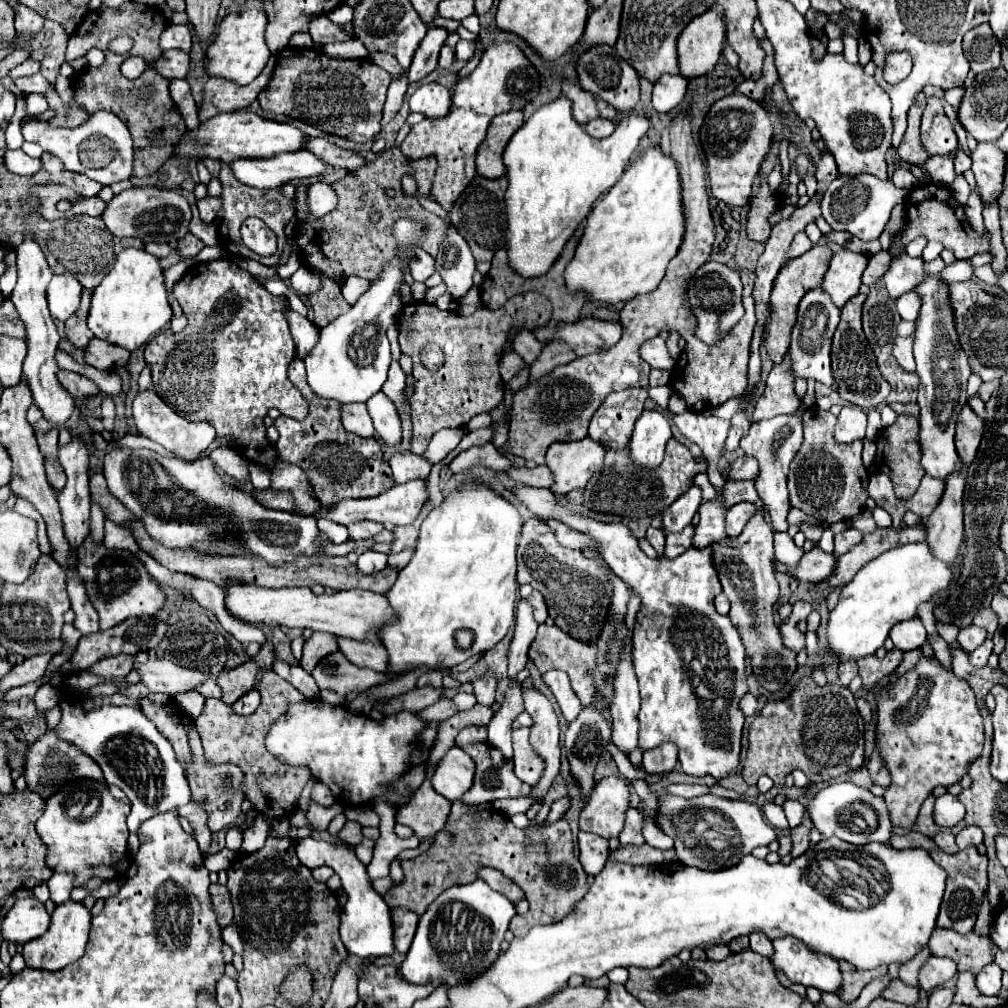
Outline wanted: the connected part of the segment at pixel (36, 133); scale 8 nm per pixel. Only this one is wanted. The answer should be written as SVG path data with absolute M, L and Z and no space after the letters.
M97 111L91 121L77 129L49 129L45 121L27 121L23 125L25 141L33 141L43 147L43 151L61 159L65 169L83 173L101 185L113 185L133 175L133 141L125 123L109 111Z

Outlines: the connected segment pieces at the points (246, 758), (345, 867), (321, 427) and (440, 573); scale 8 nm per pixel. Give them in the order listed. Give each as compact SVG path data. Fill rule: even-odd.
M273 671L263 673L257 689L261 693L261 705L253 715L239 717L233 711L233 707L223 703L221 699L207 699L203 713L195 719L195 727L203 741L205 757L211 763L239 765L245 773L245 785L243 785L245 797L251 799L251 803L257 811L265 813L271 819L277 819L277 817L287 817L297 807L297 801L301 797L303 787L307 785L307 781L311 777L311 771L305 767L291 767L291 765L279 761L275 755L271 755L267 751L265 737L267 737L271 725L277 719L281 719L293 703L305 701L305 695L299 693L291 683L287 683L283 677L279 677Z
M305 837L295 843L297 857L301 859L303 865L315 869L317 865L327 865L331 867L339 877L343 891L347 893L347 905L343 907L340 915L339 934L345 948L349 953L361 955L361 957L389 957L395 951L395 941L393 941L393 921L391 921L391 909L383 901L381 895L375 893L371 887L371 879L367 875L365 865L357 859L355 851L351 845L335 837L335 841L323 841L323 839L313 839Z
M295 357L295 361L289 365L289 379L305 395L309 403L309 415L303 421L279 417L273 423L279 431L279 441L275 445L279 459L301 467L307 473L313 495L319 499L321 505L327 507L343 499L375 497L387 491L393 481L391 467L383 461L383 453L377 439L373 437L373 455L353 453L353 445L361 445L361 439L353 433L347 433L341 425L341 403L333 399L321 399L313 393L305 377L305 365L299 357Z
M467 481L459 485L427 515L411 561L399 571L395 585L385 593L389 605L397 617L401 617L397 625L379 633L389 649L393 673L417 665L459 665L481 651L489 651L507 635L515 621L515 599L519 591L515 577L521 527L523 523L517 507L483 481Z

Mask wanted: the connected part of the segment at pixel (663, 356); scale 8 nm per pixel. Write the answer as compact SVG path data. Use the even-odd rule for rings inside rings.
M663 335L645 341L645 345L641 345L641 357L655 369L669 369L671 371L675 367L675 361L669 355Z

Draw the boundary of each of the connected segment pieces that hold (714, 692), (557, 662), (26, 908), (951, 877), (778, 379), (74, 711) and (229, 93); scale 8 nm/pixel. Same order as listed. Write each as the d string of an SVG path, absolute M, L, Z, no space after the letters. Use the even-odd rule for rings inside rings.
M521 487L515 489L515 495L537 517L559 519L569 529L591 535L597 541L599 555L603 557L603 561L633 589L633 593L637 593L637 597L641 597L641 609L637 613L637 623L633 631L633 669L641 691L639 747L643 751L649 751L667 741L675 743L683 773L693 777L713 775L717 779L725 779L731 773L735 773L735 769L739 767L741 733L745 723L745 715L741 713L739 701L745 693L749 693L745 675L745 645L731 619L719 615L713 607L713 599L719 595L721 583L717 579L713 563L709 561L709 547L697 551L687 549L675 559L649 559L641 551L637 539L631 535L629 527L625 527L623 523L603 523L581 513L573 513L571 507L559 503L549 489Z
M539 625L537 637L529 649L529 659L533 659L535 667L541 673L547 673L551 669L561 669L569 675L571 679L571 687L577 693L577 697L581 699L583 705L589 705L593 699L593 679L591 679L591 667L593 667L593 645L589 645L587 641L579 641L575 637L569 637L567 633L563 633L559 627L549 627L549 625Z
M35 897L17 899L3 919L3 937L11 943L27 943L47 933L49 913L45 905Z
M915 831L903 837L893 835L889 843L893 849L925 849L933 857L933 861L937 861L947 871L947 889L945 889L945 897L937 917L937 927L951 927L953 931L967 935L975 927L977 911L983 901L983 893L987 889L987 857L981 855L975 847L967 847L957 853L945 853L943 849L937 849L937 843L931 837L915 833Z
M789 353L785 359L773 367L765 381L763 395L757 399L753 421L771 419L775 415L789 415L801 407L801 399L795 393L795 377L791 369Z
M67 699L61 703L61 713L63 717L55 727L59 737L73 741L79 749L93 757L103 769L105 781L121 787L129 797L131 813L127 817L127 827L131 833L137 833L145 819L157 813L175 811L177 805L185 805L191 799L191 791L183 775L185 771L177 763L169 741L161 737L153 721L149 721L137 707L101 707L85 713L81 705L73 705Z
M271 55L263 73L249 85L237 85L229 79L211 77L203 91L203 107L199 111L199 119L207 121L221 113L235 113L235 111L247 109L257 99L257 95L269 85L275 63L277 63L277 57Z

